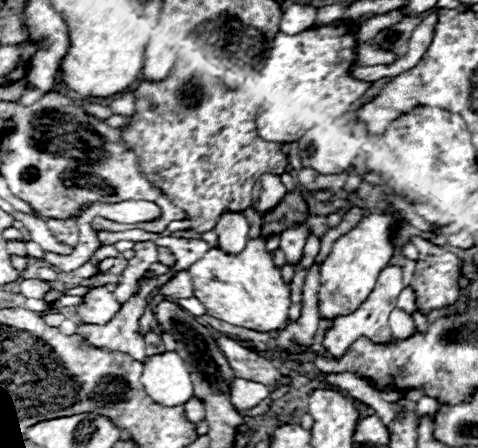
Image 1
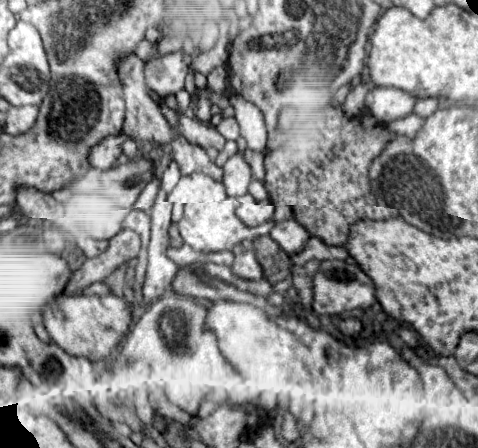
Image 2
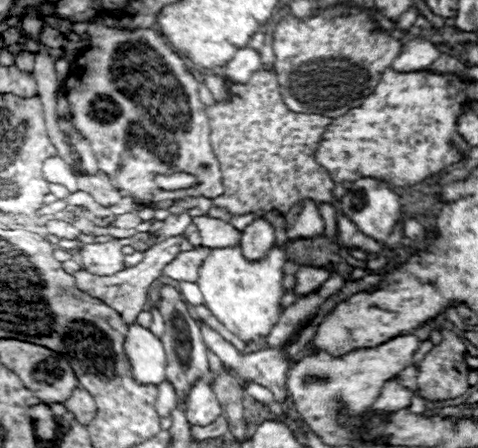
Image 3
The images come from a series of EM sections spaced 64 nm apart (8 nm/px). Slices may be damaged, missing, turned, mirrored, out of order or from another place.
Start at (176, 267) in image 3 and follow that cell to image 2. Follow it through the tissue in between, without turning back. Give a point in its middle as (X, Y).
(189, 159)

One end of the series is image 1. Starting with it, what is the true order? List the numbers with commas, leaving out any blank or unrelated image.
1, 3, 2

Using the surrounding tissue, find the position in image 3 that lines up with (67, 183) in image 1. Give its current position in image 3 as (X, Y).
(137, 134)

